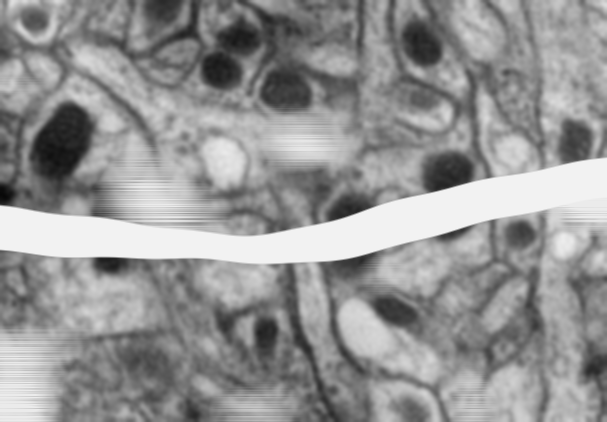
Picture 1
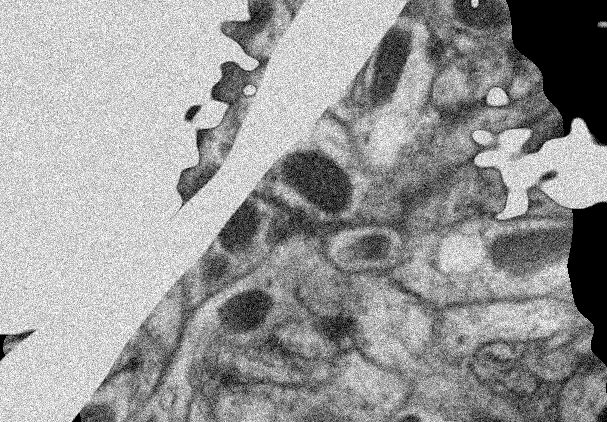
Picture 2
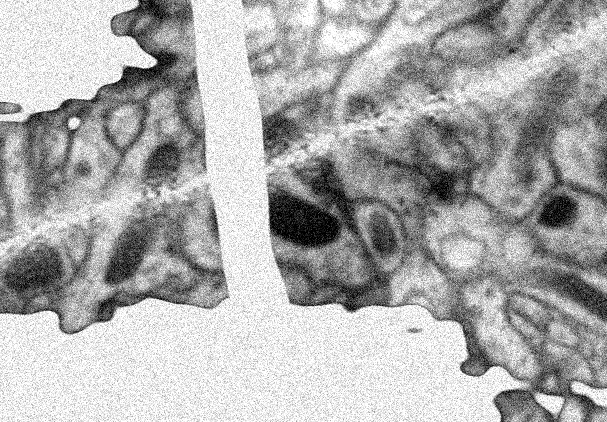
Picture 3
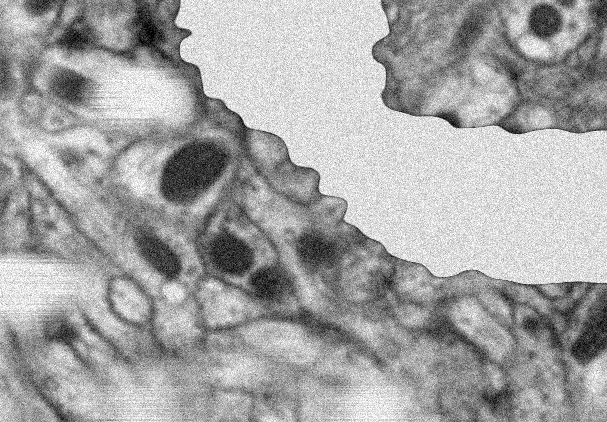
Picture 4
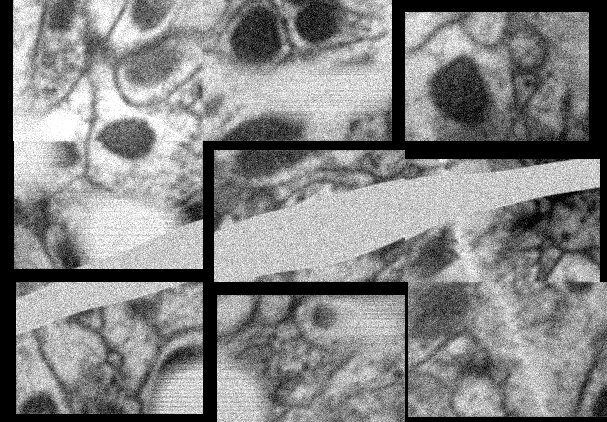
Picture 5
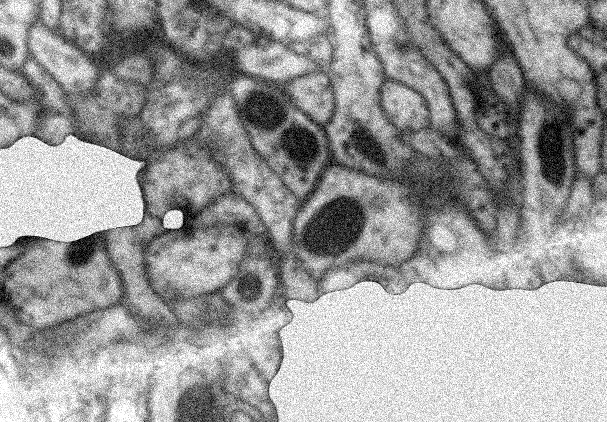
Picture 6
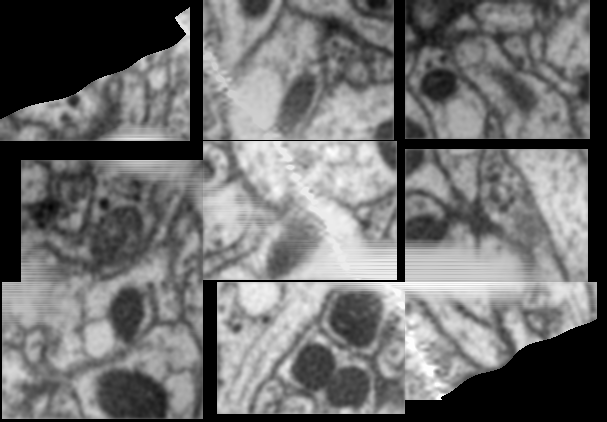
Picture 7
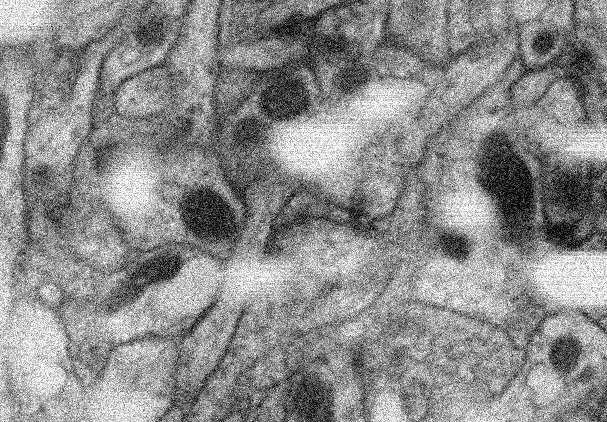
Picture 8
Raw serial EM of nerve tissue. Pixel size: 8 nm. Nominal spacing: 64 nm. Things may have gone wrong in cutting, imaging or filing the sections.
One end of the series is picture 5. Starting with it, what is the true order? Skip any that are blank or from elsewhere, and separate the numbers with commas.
5, 7, 1, 8, 6, 4, 2, 3

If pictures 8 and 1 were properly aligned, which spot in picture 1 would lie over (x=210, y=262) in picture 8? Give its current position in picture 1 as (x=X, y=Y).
(x=348, y=303)

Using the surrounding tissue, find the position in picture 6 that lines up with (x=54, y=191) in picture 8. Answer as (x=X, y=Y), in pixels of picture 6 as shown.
(x=488, y=208)

